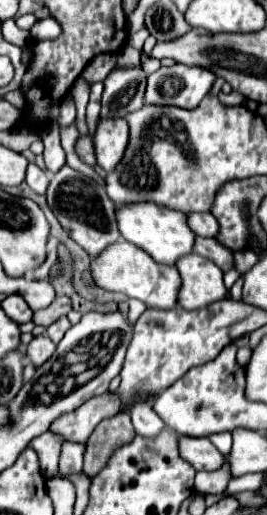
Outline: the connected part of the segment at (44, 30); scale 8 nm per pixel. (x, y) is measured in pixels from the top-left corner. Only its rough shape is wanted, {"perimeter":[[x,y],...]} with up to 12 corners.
{"perimeter":[[53,17],[37,19],[29,33],[33,39],[53,39],[59,23]]}

